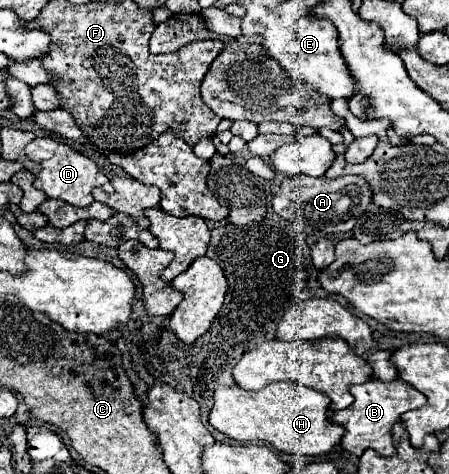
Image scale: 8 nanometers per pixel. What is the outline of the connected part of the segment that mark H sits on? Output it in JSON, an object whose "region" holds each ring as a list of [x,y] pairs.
{"region":[[[292,381],[270,383],[260,391],[246,391],[238,385],[216,387],[214,405],[210,409],[210,425],[226,437],[242,443],[264,441],[274,449],[298,455],[322,455],[340,443],[344,427],[332,423],[328,415],[330,399],[310,387],[300,387]]]}

